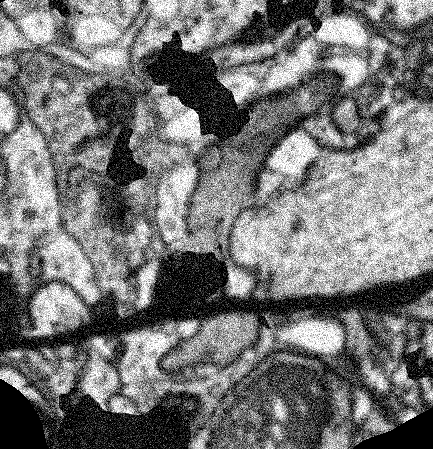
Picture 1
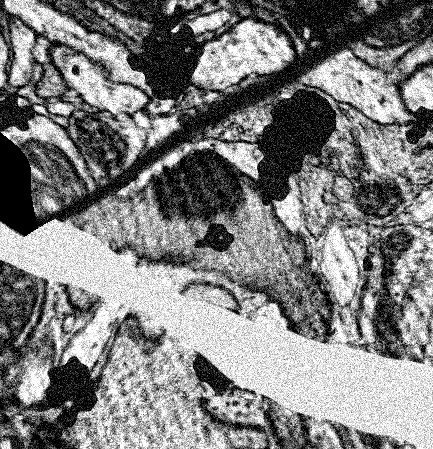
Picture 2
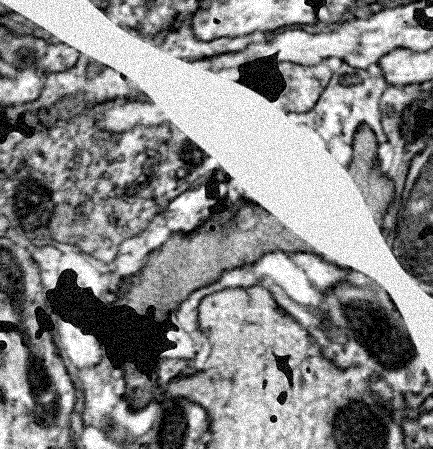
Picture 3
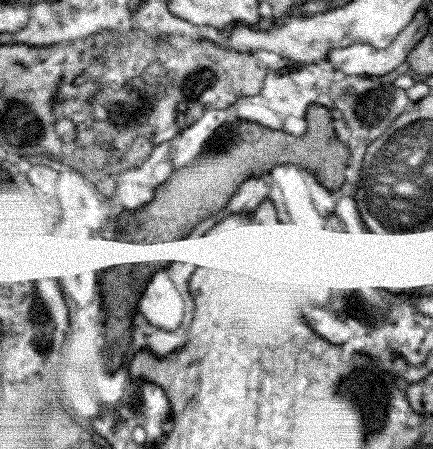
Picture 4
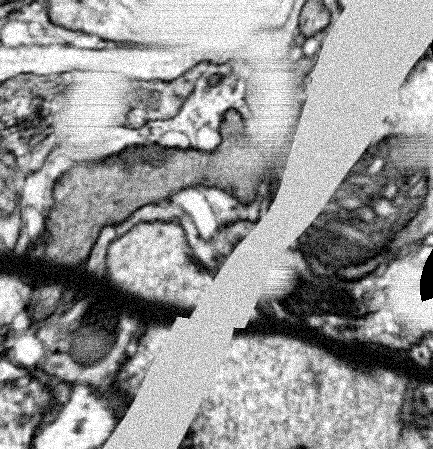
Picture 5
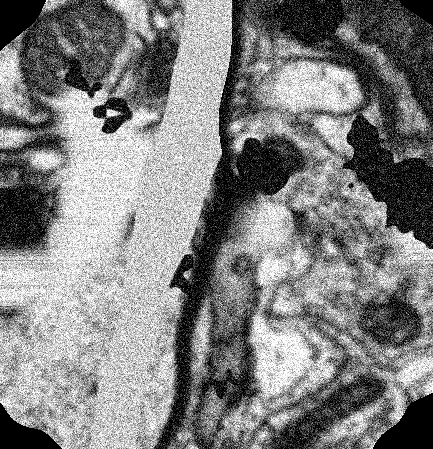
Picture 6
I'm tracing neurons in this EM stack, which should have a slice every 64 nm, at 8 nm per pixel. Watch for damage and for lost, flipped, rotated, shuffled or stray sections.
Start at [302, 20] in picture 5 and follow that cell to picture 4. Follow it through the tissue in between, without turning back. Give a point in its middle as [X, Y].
[424, 59]

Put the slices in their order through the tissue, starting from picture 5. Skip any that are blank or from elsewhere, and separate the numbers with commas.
5, 3, 4, 1, 2, 6

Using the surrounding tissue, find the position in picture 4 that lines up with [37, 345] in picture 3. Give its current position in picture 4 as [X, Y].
[43, 285]

